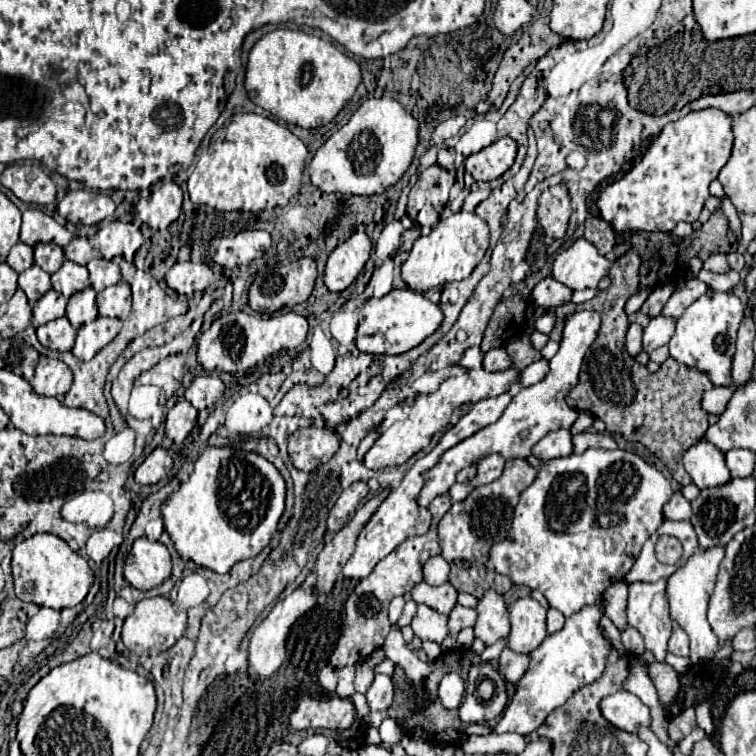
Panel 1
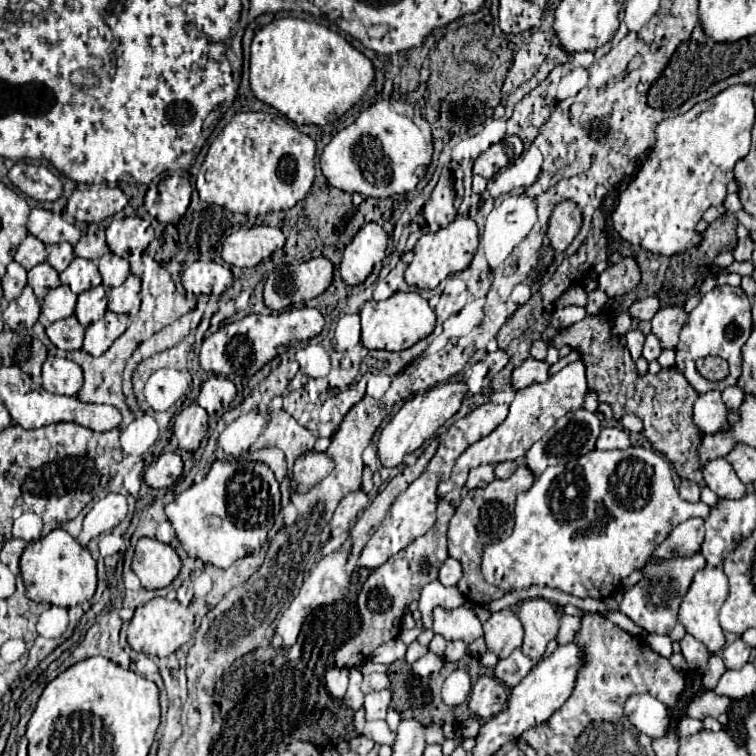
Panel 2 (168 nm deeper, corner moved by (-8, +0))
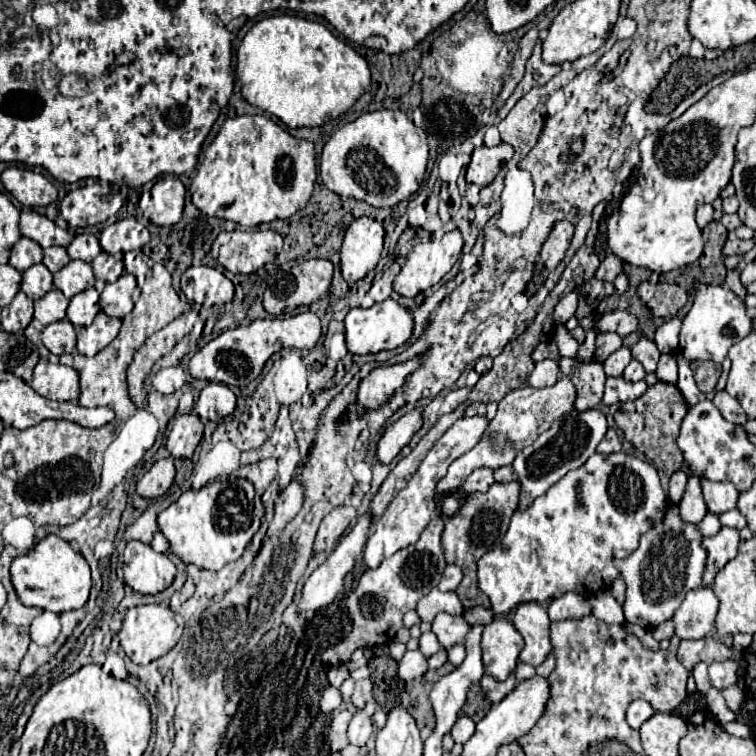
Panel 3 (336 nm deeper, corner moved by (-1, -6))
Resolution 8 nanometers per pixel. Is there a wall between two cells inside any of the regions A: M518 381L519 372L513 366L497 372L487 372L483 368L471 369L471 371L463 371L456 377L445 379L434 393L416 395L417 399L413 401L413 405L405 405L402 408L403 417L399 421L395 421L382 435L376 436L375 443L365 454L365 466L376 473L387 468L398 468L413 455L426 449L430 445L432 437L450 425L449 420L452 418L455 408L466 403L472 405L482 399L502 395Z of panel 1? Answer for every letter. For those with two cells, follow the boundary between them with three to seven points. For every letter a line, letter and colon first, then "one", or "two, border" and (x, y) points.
A: one

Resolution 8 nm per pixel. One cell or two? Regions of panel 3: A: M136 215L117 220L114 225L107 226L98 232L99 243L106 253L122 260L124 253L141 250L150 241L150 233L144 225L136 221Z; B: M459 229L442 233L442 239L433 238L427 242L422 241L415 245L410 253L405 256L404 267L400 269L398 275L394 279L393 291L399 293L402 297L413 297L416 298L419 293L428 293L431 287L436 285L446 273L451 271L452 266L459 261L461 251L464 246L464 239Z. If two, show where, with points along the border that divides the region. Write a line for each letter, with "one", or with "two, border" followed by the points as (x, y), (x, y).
A: one
B: one

